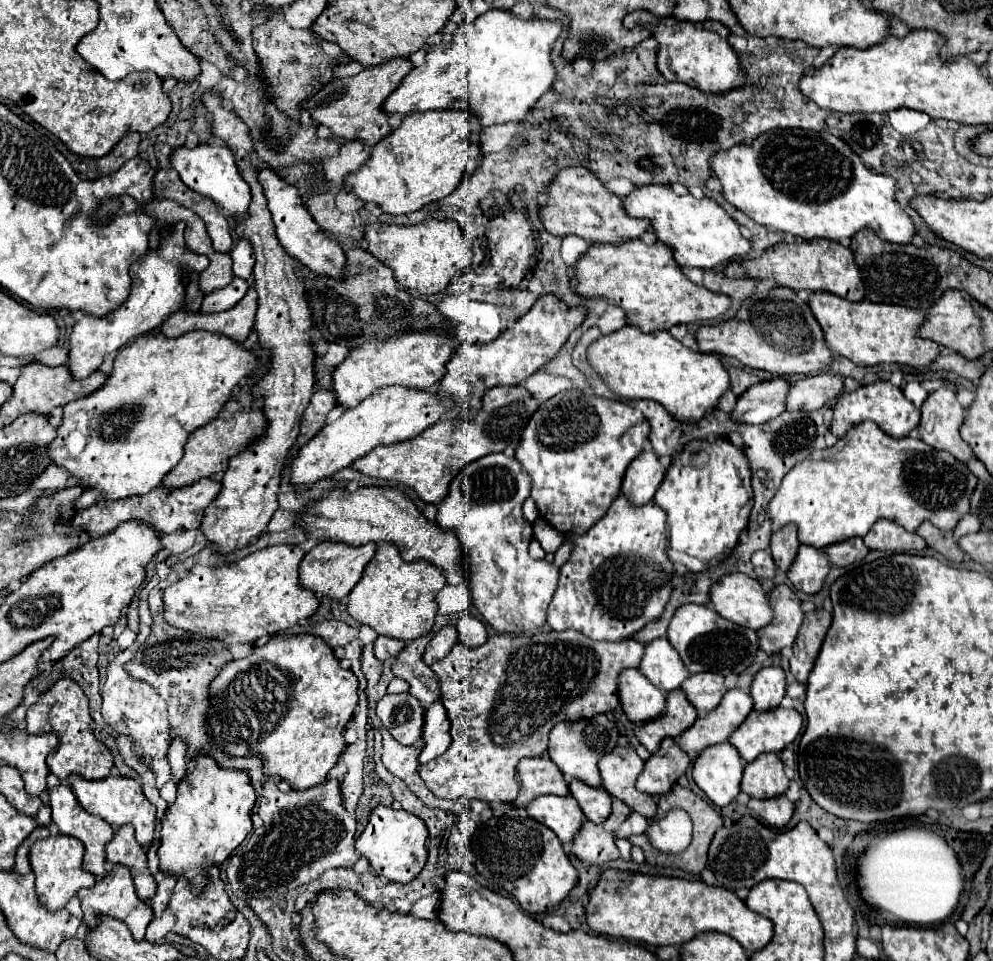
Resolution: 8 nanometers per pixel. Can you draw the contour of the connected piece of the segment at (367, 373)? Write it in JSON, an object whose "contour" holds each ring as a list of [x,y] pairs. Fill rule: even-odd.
{"contour":[[[417,331],[417,335],[397,335],[397,339],[389,341],[363,343],[361,347],[351,349],[349,357],[333,371],[335,401],[343,409],[351,409],[375,393],[375,389],[387,385],[431,391],[443,379],[445,363],[451,359],[453,347],[455,343],[451,339],[445,339],[445,335],[431,335],[431,331]]]}

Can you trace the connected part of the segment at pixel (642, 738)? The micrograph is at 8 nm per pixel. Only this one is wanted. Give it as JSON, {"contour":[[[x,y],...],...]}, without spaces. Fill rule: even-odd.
{"contour":[[[675,689],[667,693],[665,713],[653,721],[639,725],[635,729],[635,735],[649,753],[655,753],[665,737],[679,737],[687,727],[693,725],[695,719],[697,719],[695,707],[687,701],[681,689]]]}

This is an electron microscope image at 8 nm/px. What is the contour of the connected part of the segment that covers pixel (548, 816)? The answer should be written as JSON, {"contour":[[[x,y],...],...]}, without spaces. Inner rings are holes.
{"contour":[[[541,795],[525,807],[525,811],[537,819],[539,823],[547,825],[557,833],[561,843],[573,841],[575,833],[581,829],[583,811],[571,795],[557,797],[557,795]]]}

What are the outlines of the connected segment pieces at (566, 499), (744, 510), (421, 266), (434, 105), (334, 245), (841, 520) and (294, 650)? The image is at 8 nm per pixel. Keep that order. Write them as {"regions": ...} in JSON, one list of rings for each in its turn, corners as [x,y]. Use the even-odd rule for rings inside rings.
{"regions":[[[[561,391],[545,401],[529,419],[515,449],[517,461],[533,479],[531,497],[535,499],[541,517],[559,533],[585,533],[597,519],[601,519],[601,515],[605,515],[613,499],[619,495],[625,469],[643,451],[647,435],[649,421],[639,409],[627,403],[583,395],[581,391]]],[[[695,439],[685,443],[683,451],[679,451],[659,485],[653,501],[667,513],[667,527],[669,527],[669,547],[667,555],[673,563],[685,565],[689,571],[703,571],[707,567],[717,565],[723,561],[729,551],[733,551],[735,541],[739,541],[741,529],[749,521],[751,513],[751,469],[745,453],[737,449],[729,439],[717,439],[717,441],[707,441],[707,439]]],[[[427,219],[425,223],[409,227],[373,223],[365,227],[365,241],[369,253],[393,269],[399,287],[413,289],[423,295],[445,291],[453,275],[471,267],[471,249],[457,221]]],[[[487,11],[471,23],[459,25],[453,34],[437,33],[428,38],[430,46],[427,59],[421,67],[415,67],[403,83],[381,103],[385,113],[419,113],[431,109],[461,109],[475,115],[481,127],[523,121],[537,99],[551,89],[555,79],[555,67],[551,65],[551,47],[561,33],[559,23],[541,19],[519,19],[509,11]]],[[[261,169],[259,171],[259,181],[265,189],[265,197],[269,201],[269,211],[273,215],[273,221],[275,221],[275,227],[277,227],[277,237],[279,237],[281,245],[285,247],[285,251],[291,257],[299,259],[313,273],[319,273],[319,275],[325,275],[325,277],[331,277],[331,279],[337,279],[337,281],[345,279],[345,263],[347,263],[345,251],[341,249],[339,241],[327,237],[319,229],[319,225],[313,221],[307,207],[303,207],[303,201],[297,195],[297,189],[293,185],[285,183],[273,169]]],[[[873,421],[859,423],[849,429],[845,437],[823,459],[807,459],[789,471],[769,503],[769,517],[775,527],[795,523],[799,527],[799,541],[815,549],[823,549],[845,539],[863,537],[877,519],[891,519],[907,531],[915,531],[923,521],[931,521],[943,531],[953,531],[963,515],[969,513],[969,499],[977,487],[977,477],[965,463],[957,461],[945,451],[937,451],[921,439],[895,439],[879,429]]],[[[275,635],[271,637],[261,649],[255,649],[251,655],[243,657],[243,659],[235,659],[229,661],[225,665],[225,669],[211,681],[209,685],[209,711],[205,715],[205,723],[207,723],[207,735],[211,737],[211,743],[215,749],[221,749],[225,755],[229,757],[245,757],[245,755],[257,755],[263,761],[263,773],[265,775],[277,775],[283,781],[287,781],[293,789],[309,789],[315,787],[319,783],[325,781],[327,773],[335,767],[339,755],[345,749],[345,741],[343,741],[343,731],[347,721],[353,717],[353,711],[357,707],[357,677],[339,667],[339,661],[333,655],[333,649],[321,639],[321,637],[313,637],[313,635],[295,635],[295,637],[285,637],[285,635]]]]}

